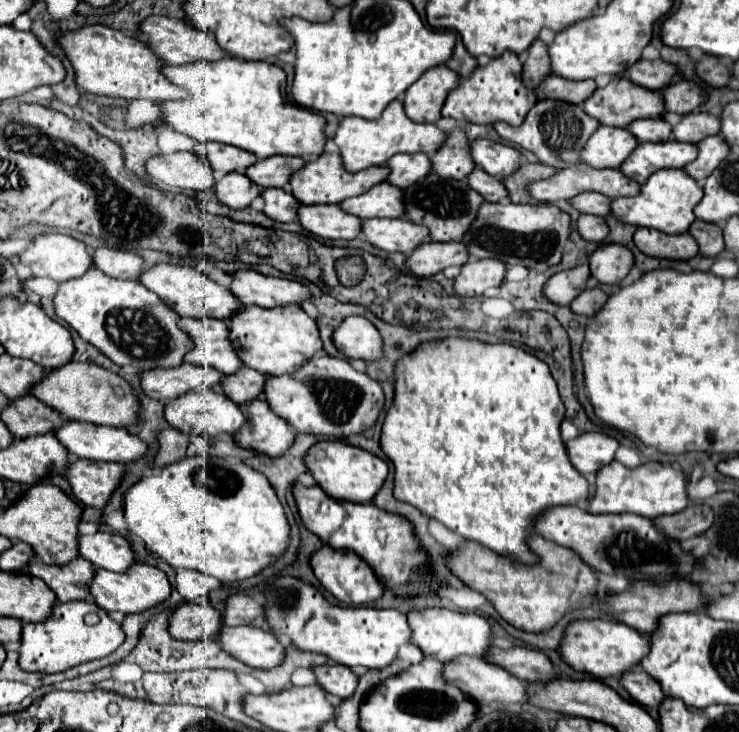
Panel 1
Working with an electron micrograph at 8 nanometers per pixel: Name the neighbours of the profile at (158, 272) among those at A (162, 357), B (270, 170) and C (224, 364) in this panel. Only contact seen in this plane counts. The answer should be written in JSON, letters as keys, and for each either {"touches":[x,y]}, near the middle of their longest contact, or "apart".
{"A":{"touches":[158,296]},"B":"apart","C":{"touches":[205,317]}}

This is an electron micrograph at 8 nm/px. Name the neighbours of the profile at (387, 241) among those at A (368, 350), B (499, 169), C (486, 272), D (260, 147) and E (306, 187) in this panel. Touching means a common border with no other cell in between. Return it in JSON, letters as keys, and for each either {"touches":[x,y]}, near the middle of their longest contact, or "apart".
{"A":"apart","B":"apart","C":"apart","D":"apart","E":"apart"}

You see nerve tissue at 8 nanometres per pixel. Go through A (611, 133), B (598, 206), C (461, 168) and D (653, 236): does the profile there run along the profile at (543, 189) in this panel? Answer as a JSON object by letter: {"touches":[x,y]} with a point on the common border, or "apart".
{"A":{"touches":[599,168]},"B":{"touches":[591,191]},"C":"apart","D":"apart"}

